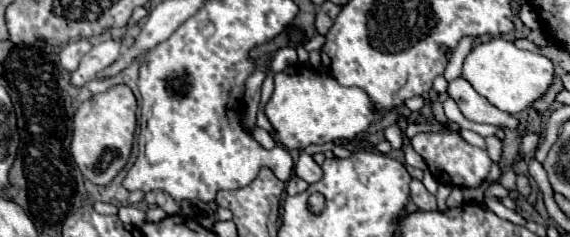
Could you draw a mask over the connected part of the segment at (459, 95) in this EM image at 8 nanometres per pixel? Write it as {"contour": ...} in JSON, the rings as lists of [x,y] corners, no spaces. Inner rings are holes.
{"contour":[[[463,78],[451,80],[447,86],[447,94],[457,102],[459,110],[463,112],[463,116],[467,120],[483,122],[483,124],[495,124],[495,126],[509,126],[509,128],[517,126],[517,120],[511,114],[501,112],[495,106],[491,106]]]}

